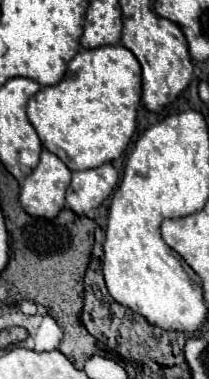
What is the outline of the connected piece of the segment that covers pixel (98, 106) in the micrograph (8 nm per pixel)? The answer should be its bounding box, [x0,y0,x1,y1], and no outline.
[28,46,142,170]

